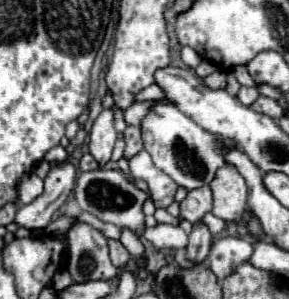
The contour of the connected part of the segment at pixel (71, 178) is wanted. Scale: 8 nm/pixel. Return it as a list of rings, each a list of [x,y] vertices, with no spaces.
[[[68,161],[54,165],[44,179],[44,193],[18,209],[16,223],[26,229],[44,229],[74,189],[76,175],[78,169]]]

